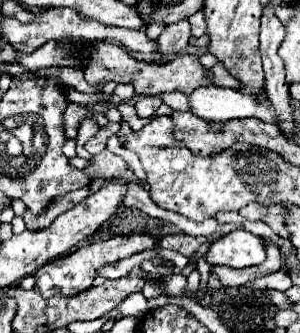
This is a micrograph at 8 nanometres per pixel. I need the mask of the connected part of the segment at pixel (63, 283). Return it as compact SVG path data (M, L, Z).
M129 235L129 237L113 237L113 239L107 239L107 241L93 241L93 243L85 243L83 247L75 249L73 253L69 255L63 255L51 263L47 263L45 267L41 267L37 273L35 273L35 291L39 291L45 299L53 297L53 295L75 295L75 293L81 293L83 289L89 289L95 275L97 275L97 269L101 269L105 263L113 263L113 261L119 261L119 259L125 259L125 257L131 257L135 253L141 253L145 249L151 249L153 245L157 243L155 237L151 235Z

